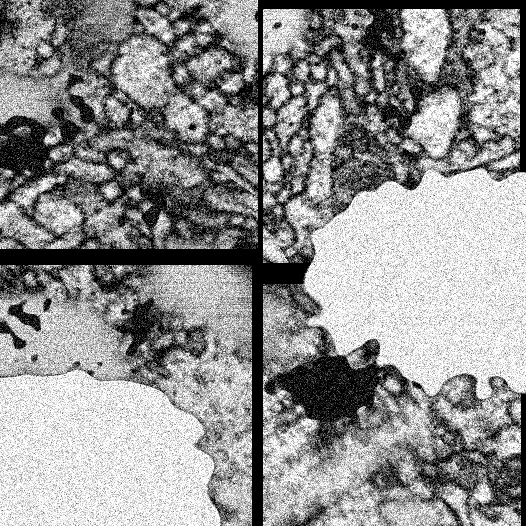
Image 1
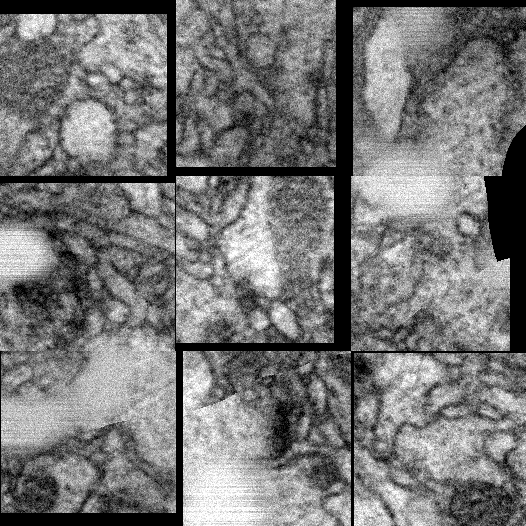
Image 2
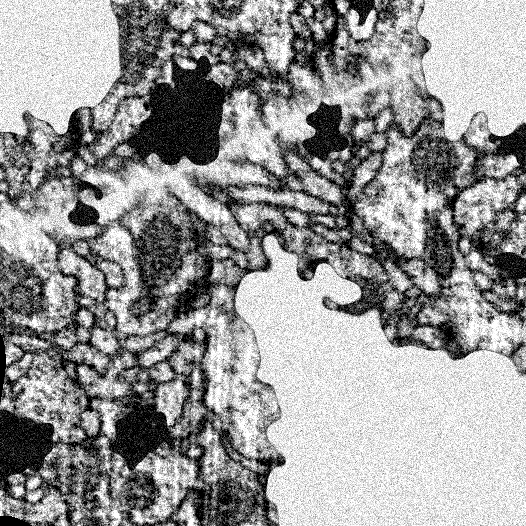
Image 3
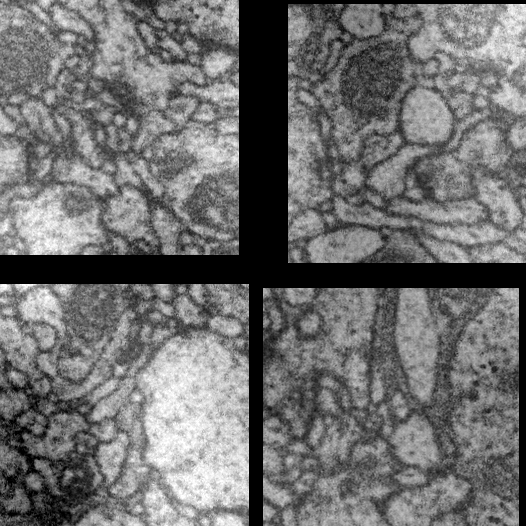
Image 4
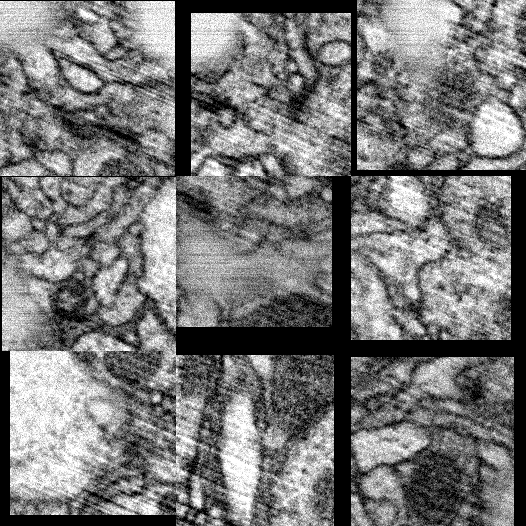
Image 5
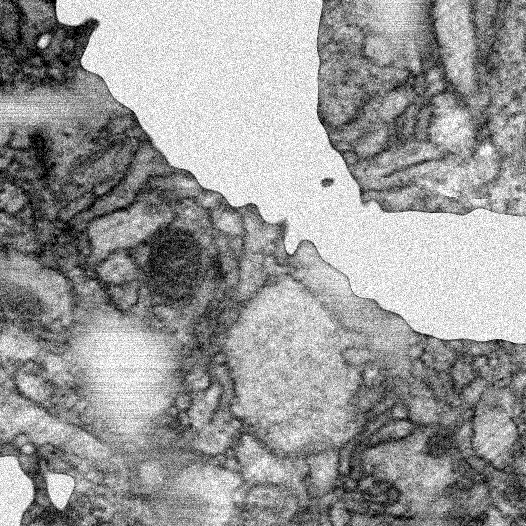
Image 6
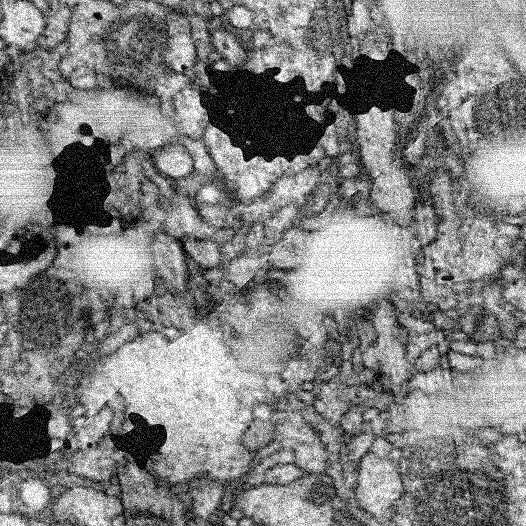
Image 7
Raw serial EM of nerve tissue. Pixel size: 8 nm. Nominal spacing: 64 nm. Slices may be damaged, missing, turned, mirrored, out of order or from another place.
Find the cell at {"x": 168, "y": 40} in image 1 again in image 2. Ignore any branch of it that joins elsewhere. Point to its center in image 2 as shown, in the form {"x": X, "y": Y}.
{"x": 99, "y": 82}

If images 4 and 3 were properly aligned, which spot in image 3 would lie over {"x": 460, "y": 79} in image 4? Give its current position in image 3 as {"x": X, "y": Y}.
{"x": 216, "y": 49}

